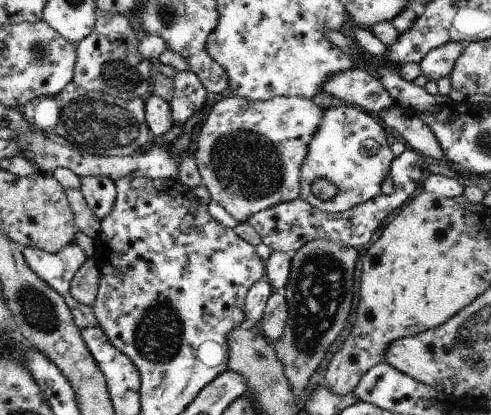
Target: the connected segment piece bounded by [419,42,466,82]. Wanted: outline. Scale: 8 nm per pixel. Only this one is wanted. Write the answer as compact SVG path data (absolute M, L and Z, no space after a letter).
M448 42L444 46L439 46L424 56L419 62L422 75L429 81L446 78L455 68L455 63L460 59L466 44L461 42Z

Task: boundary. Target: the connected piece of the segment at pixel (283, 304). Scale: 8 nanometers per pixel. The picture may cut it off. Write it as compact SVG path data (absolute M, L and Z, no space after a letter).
M273 291L268 298L259 331L270 340L280 340L288 320L288 303L283 291Z

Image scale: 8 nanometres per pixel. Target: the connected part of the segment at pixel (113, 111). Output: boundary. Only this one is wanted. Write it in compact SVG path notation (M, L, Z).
M74 79L64 86L64 91L56 96L42 96L30 100L21 107L23 118L42 132L52 132L65 138L72 146L96 156L128 156L138 153L154 134L148 130L144 120L142 98L122 100L102 92L84 90Z

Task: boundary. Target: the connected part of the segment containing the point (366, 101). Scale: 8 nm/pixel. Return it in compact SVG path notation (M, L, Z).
M348 68L334 74L324 82L322 92L350 105L368 109L368 112L382 112L395 106L392 96L386 92L380 79L367 68Z

